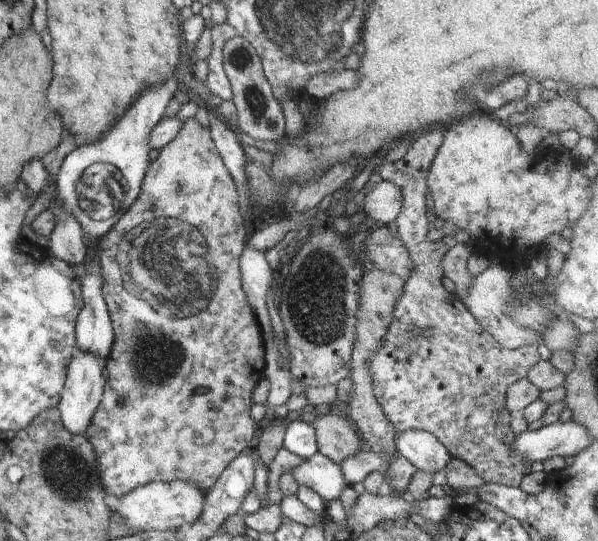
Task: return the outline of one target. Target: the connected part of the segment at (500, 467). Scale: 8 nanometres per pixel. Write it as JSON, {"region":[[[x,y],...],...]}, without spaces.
{"region":[[[434,125],[418,133],[409,143],[403,158],[393,163],[383,163],[379,167],[379,179],[393,182],[402,193],[401,211],[392,229],[409,251],[413,271],[406,280],[403,295],[395,305],[393,319],[383,337],[383,343],[369,363],[369,375],[373,382],[373,393],[385,417],[399,434],[409,429],[427,431],[445,445],[450,457],[463,460],[483,481],[519,488],[524,476],[525,460],[513,453],[516,435],[509,427],[512,413],[506,408],[506,391],[512,383],[526,377],[530,367],[539,363],[540,356],[536,345],[513,350],[501,346],[475,321],[458,295],[447,292],[441,284],[441,265],[449,247],[443,240],[433,242],[427,239],[430,229],[425,214],[425,199],[428,194],[429,168],[441,147],[445,128]]]}

